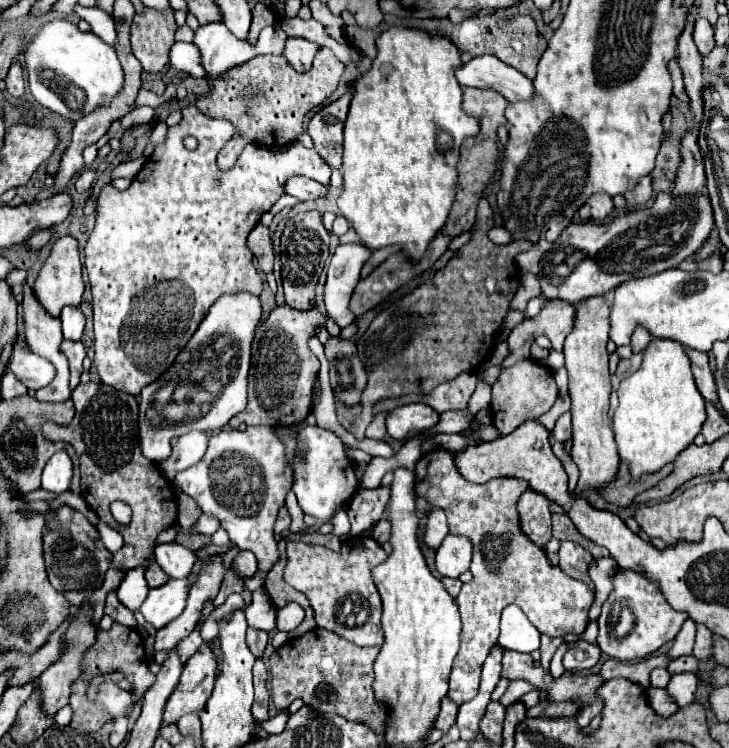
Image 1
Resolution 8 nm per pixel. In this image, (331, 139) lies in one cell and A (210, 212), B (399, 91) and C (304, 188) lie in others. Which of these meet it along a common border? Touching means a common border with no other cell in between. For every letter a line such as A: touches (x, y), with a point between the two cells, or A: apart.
A: touches (323, 158)
B: touches (343, 131)
C: apart

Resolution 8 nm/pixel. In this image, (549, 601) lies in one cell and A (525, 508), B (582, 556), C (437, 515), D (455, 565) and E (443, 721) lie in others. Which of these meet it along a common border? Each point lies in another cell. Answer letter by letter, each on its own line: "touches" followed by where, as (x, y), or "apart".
A: touches (520, 525)
B: touches (577, 579)
C: touches (445, 516)
D: touches (471, 546)
E: touches (451, 700)

